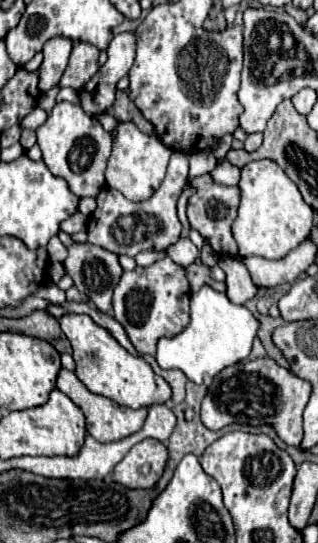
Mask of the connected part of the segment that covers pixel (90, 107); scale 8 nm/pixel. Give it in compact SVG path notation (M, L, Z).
M131 31L115 35L107 47L107 55L109 61L79 91L81 107L89 115L105 113L113 105L115 85L129 73L135 59L135 35Z

